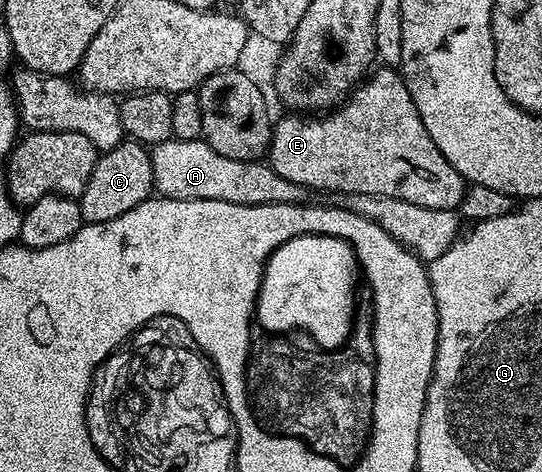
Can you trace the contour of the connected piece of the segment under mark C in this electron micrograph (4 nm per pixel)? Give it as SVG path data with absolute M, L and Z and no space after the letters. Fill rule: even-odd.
M126 139L98 156L91 179L87 179L87 187L83 187L79 198L82 222L94 225L107 223L107 219L119 219L119 215L127 215L131 207L139 207L139 203L154 196L149 154L150 150L140 141Z

